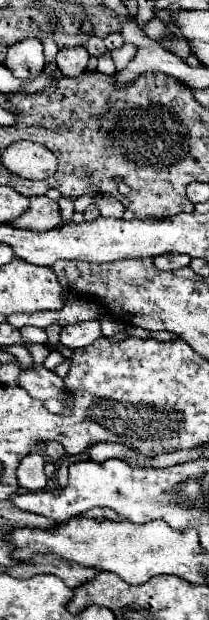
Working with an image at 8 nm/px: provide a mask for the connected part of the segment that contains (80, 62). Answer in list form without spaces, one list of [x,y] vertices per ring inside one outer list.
[[[72,47],[72,49],[60,49],[56,57],[56,67],[66,73],[66,77],[78,77],[86,71],[88,65],[88,51],[84,47]]]

